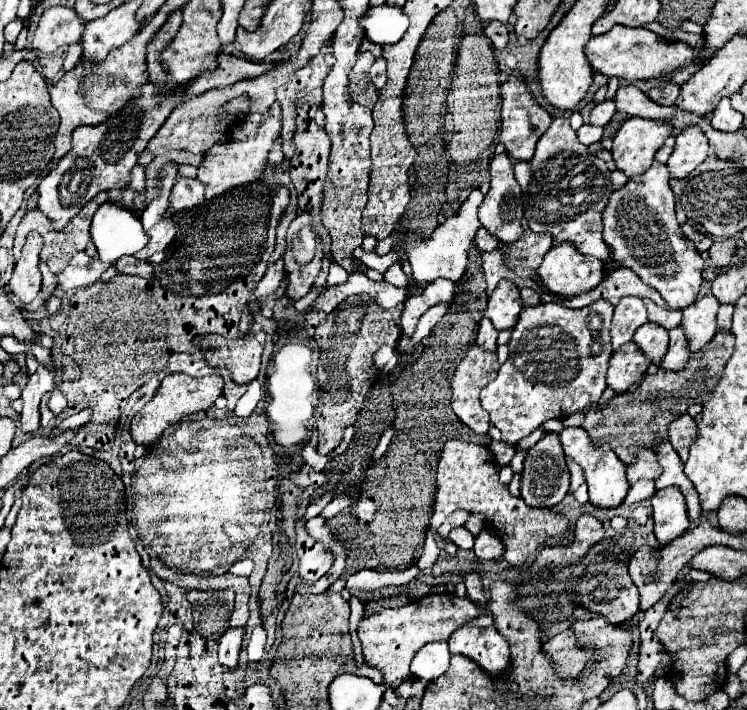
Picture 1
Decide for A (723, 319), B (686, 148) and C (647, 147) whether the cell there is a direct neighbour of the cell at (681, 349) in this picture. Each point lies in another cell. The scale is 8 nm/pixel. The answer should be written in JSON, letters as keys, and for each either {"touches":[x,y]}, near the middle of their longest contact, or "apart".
{"A":"apart","B":"apart","C":"apart"}

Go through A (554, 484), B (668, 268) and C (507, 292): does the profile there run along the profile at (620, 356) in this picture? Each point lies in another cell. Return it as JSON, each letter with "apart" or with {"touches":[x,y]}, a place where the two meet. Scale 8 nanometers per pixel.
{"A":"apart","B":"apart","C":"apart"}

